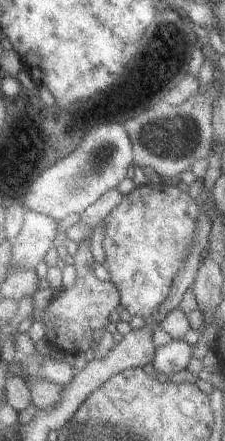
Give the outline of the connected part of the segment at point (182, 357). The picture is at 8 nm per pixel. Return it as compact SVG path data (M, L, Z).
M172 339L167 345L156 346L151 365L155 374L173 375L183 369L191 361L191 345L181 339Z

